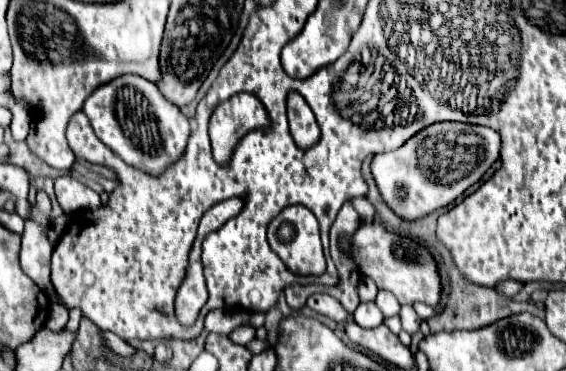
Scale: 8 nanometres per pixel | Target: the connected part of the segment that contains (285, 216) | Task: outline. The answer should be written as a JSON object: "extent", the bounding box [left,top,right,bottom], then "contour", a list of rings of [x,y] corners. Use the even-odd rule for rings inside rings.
{"extent":[268,205,326,275],"contour":[[[302,205],[286,207],[268,227],[268,241],[276,255],[286,263],[286,267],[294,273],[302,275],[318,275],[326,269],[322,243],[318,235],[318,227],[312,211]],[[282,223],[290,223],[296,229],[296,237],[290,241],[280,241],[278,229]]]}

